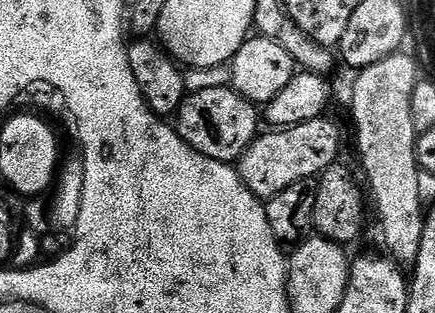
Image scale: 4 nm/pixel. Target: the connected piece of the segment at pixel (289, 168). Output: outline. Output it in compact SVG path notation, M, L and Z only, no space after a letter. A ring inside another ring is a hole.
M331 117L314 119L308 123L282 129L271 129L268 132L268 135L263 133L255 138L247 152L237 161L241 181L261 200L277 197L277 193L281 193L281 189L289 189L289 185L297 185L306 179L314 180L340 162L339 150L343 147L343 131L331 120Z

